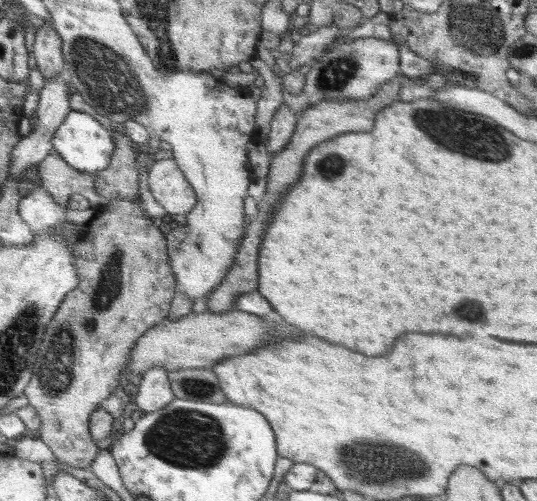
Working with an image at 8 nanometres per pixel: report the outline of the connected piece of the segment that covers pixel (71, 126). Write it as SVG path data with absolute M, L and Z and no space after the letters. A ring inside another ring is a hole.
M72 109L52 134L52 147L76 171L90 175L108 168L117 149L116 138L113 137L112 131L104 128L89 114Z

